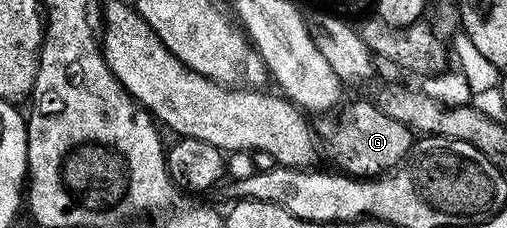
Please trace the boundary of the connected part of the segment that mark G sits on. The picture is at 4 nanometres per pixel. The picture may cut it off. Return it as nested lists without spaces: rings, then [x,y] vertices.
[[[372,99],[355,101],[354,104],[342,114],[341,120],[325,119],[329,118],[318,119],[321,121],[316,121],[315,124],[315,132],[319,137],[320,143],[323,145],[324,155],[326,152],[326,154],[338,164],[336,167],[340,169],[342,173],[354,178],[380,178],[386,175],[390,170],[396,168],[413,148],[415,139],[413,129],[408,128],[403,122],[395,122],[395,118],[383,114],[383,110],[378,108]]]

